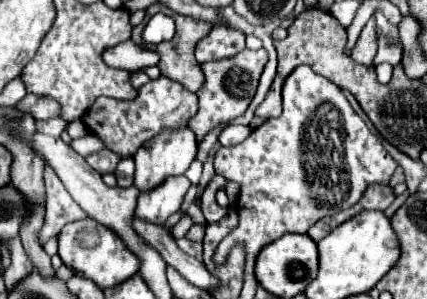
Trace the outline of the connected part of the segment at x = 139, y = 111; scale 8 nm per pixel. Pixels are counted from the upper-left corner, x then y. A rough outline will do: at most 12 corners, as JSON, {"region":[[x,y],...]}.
{"region":[[162,75],[130,103],[96,99],[82,115],[120,159],[188,125],[192,91]]}

